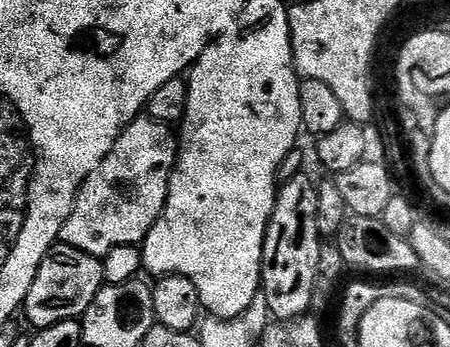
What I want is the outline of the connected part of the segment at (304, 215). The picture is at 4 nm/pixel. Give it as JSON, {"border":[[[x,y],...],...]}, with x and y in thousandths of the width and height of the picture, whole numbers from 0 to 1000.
{"border":[[[664,501],[647,522],[622,530],[611,602],[598,628],[584,695],[584,741],[580,744],[584,873],[596,885],[600,911],[616,925],[671,916],[696,879],[718,680],[704,634],[707,530],[693,527],[682,504]]]}

